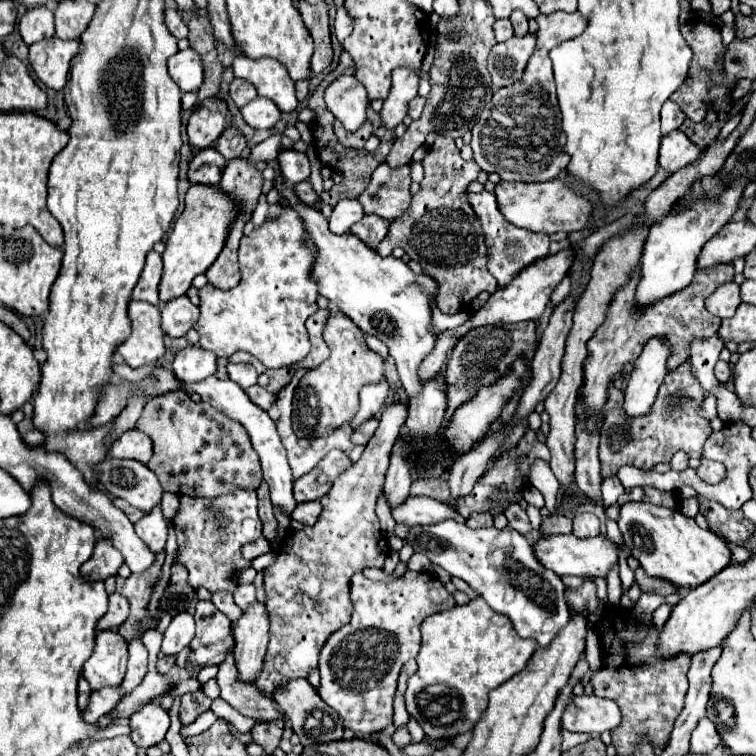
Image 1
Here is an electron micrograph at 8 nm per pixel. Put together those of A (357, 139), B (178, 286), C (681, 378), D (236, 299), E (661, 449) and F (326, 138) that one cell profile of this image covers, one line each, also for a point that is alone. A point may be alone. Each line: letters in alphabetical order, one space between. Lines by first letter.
A
B
C E
D
F

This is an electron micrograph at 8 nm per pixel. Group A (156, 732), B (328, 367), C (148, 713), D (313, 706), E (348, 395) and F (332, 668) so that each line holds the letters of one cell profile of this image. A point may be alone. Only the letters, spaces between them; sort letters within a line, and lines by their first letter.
A C
B E
D
F

